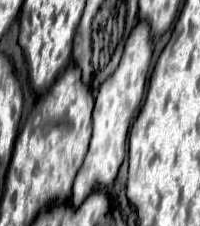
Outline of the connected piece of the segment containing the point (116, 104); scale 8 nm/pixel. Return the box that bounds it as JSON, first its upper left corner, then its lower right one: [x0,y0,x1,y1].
[71,22,153,208]

